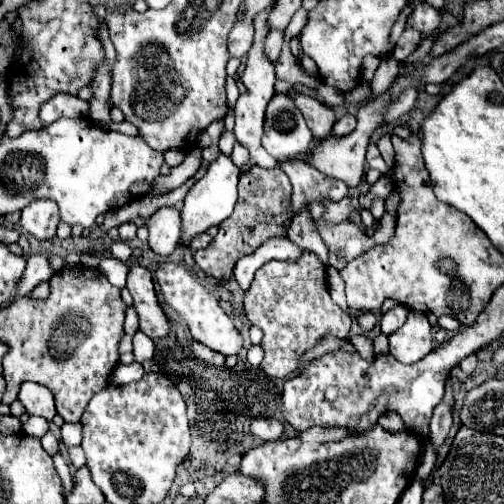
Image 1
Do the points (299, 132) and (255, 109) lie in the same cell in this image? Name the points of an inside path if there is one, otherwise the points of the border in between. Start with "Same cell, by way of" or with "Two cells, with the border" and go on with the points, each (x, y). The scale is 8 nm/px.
Two cells, with the border (276, 93), (269, 101), (265, 111), (262, 144), (267, 153), (272, 155), (279, 163)

